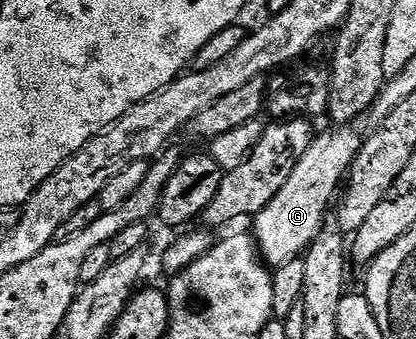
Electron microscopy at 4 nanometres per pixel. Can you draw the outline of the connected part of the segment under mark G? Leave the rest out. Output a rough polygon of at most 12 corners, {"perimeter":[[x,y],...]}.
{"perimeter":[[315,136],[288,184],[254,215],[261,261],[303,257],[364,141]]}

